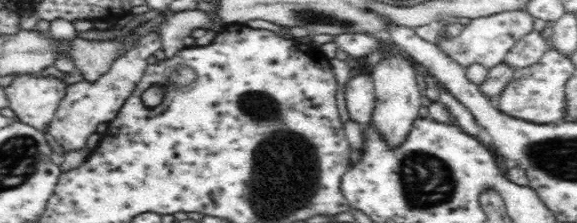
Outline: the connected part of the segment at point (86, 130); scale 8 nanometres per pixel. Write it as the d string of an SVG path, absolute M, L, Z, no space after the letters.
M152 31L138 39L130 51L126 51L122 57L113 61L112 67L93 83L83 80L69 85L67 96L64 97L59 108L56 108L55 116L46 126L46 131L51 133L55 139L54 143L62 147L65 153L84 149L88 137L95 132L96 126L115 118L124 101L132 95L132 91L144 75L148 57L161 48L160 36Z

